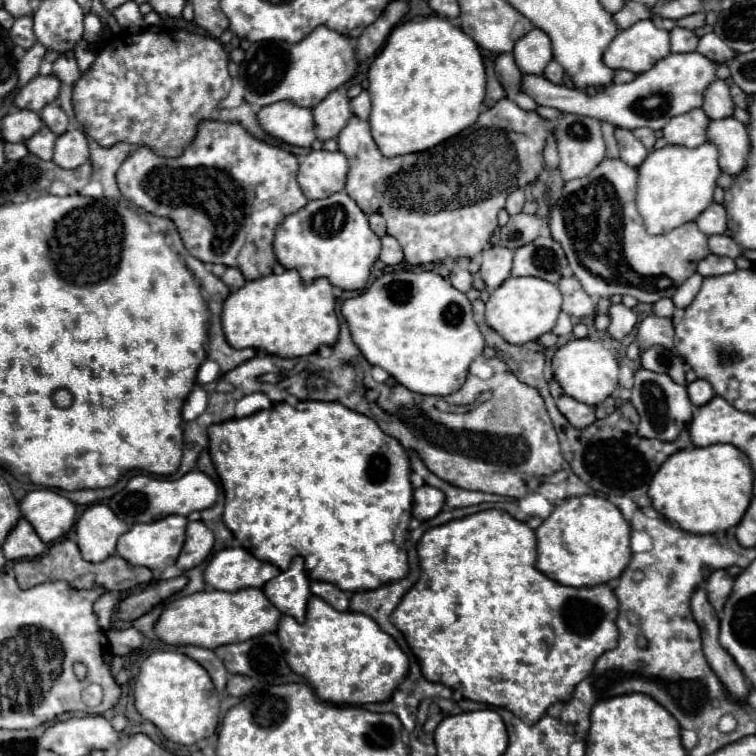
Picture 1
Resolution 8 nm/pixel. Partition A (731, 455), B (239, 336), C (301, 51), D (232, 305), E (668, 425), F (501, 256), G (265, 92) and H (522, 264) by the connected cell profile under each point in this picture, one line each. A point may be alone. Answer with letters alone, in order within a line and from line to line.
A
B D
C G
E
F
H

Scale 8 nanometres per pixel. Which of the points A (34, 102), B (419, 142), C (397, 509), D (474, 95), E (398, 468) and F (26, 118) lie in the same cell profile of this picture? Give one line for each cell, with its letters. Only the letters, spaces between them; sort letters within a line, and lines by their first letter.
A
B D
C E
F

